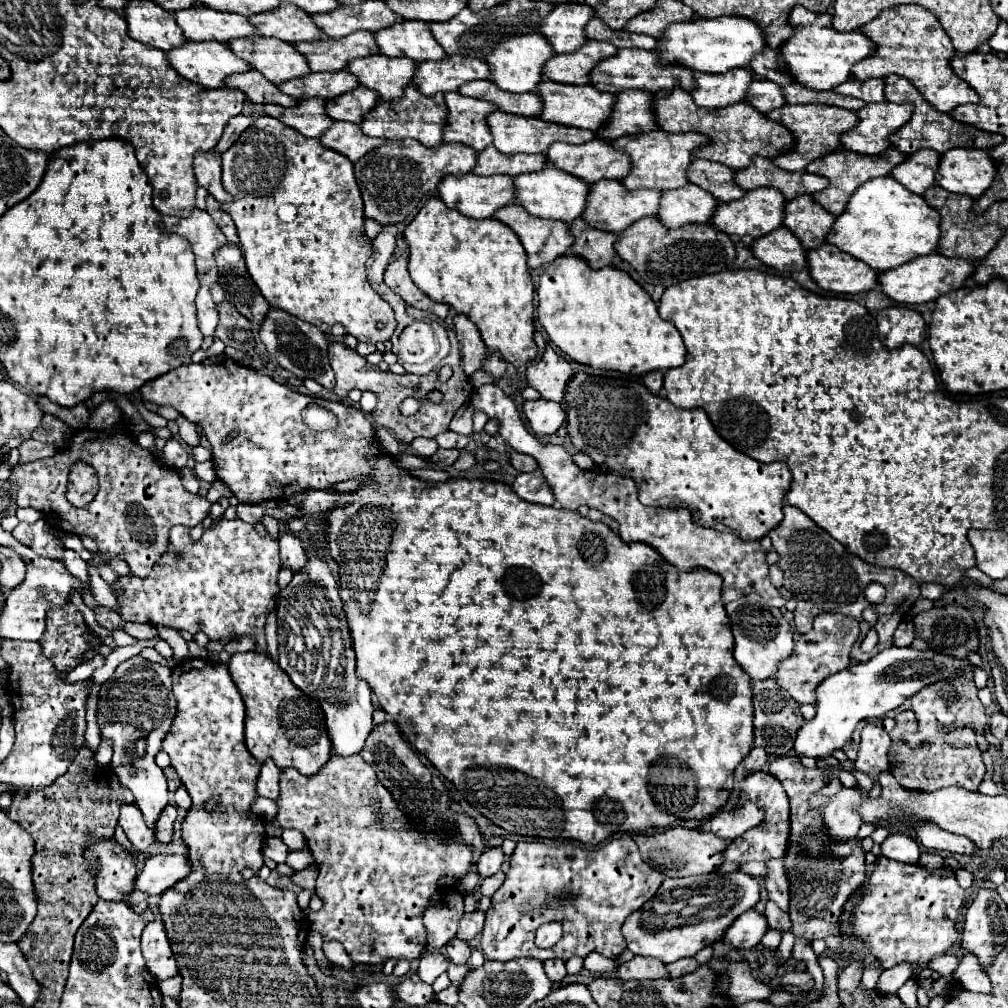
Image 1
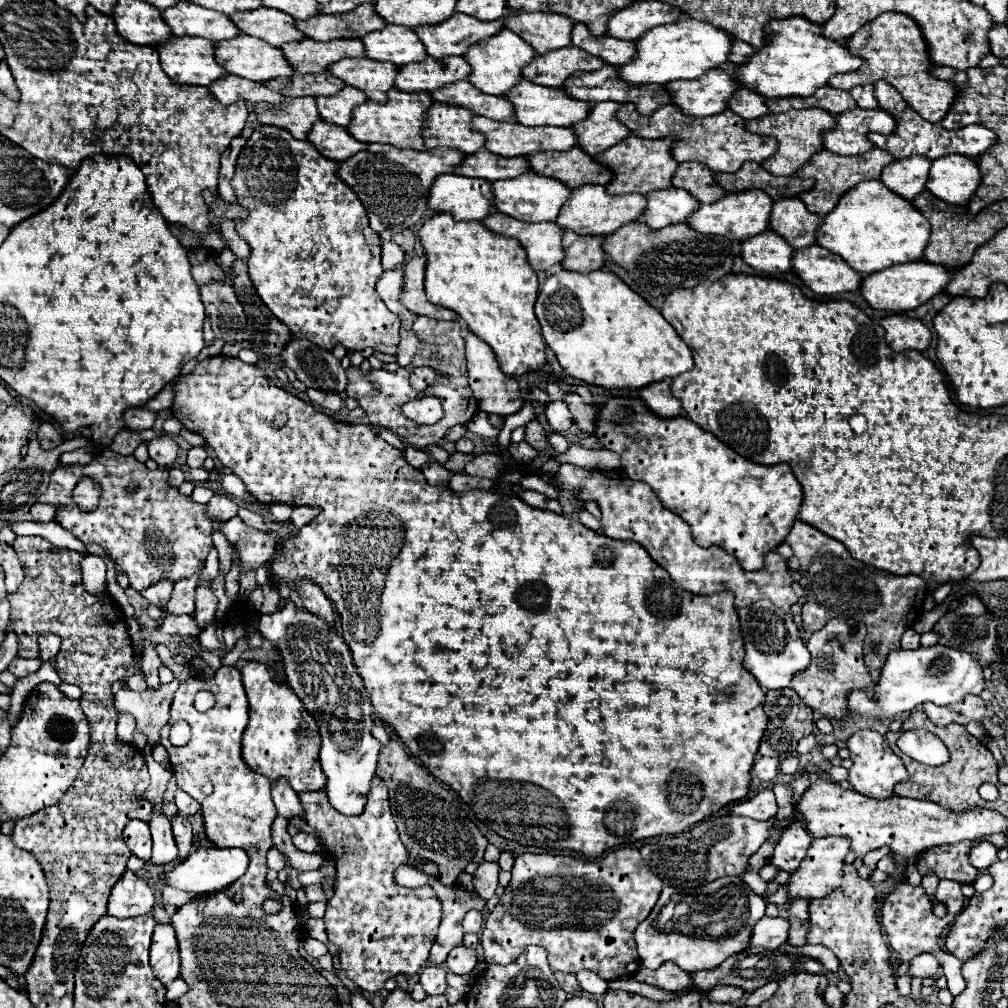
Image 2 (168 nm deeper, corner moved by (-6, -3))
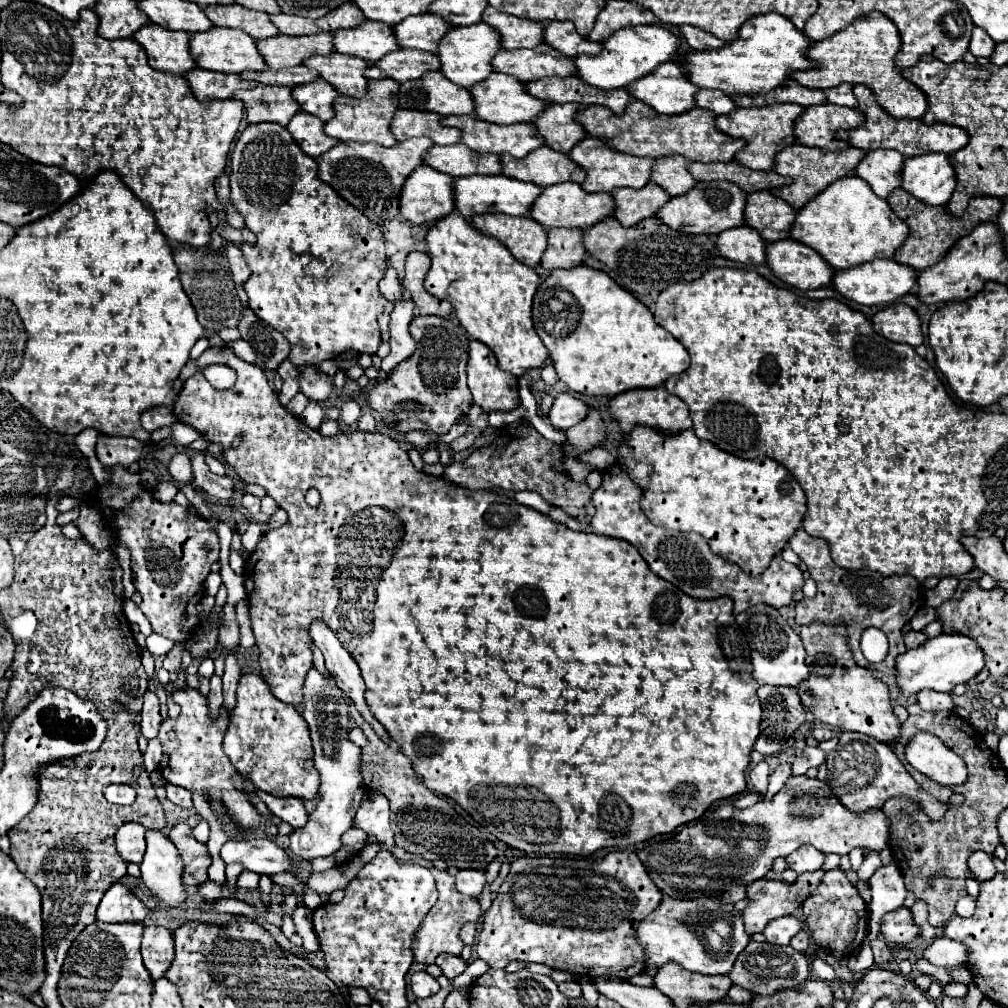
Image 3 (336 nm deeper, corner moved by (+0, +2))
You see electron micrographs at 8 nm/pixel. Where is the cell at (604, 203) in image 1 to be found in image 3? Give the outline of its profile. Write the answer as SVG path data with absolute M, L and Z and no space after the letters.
M560 183L546 187L536 199L530 217L536 219L542 227L552 229L552 227L578 227L578 229L590 229L598 221L614 215L614 199L610 193L586 193L580 183Z

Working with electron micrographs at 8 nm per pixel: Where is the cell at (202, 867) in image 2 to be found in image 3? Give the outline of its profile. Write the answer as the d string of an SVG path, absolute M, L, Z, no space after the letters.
M240 839L226 841L222 847L222 861L226 865L240 863L244 869L254 873L276 875L290 871L290 857L272 839Z

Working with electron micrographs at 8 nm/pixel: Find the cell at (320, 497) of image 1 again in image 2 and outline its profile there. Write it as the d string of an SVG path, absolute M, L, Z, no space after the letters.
M306 506L294 508L294 512L292 512L292 516L290 516L290 524L296 526L296 528L302 528L302 526L308 524L308 520L312 520L318 512L320 512L320 508L306 508Z

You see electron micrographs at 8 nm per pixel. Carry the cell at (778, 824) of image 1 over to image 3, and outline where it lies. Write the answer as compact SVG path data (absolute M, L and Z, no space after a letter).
M802 845L798 847L792 855L786 857L786 863L790 869L794 869L796 873L806 873L806 871L816 871L822 867L824 863L824 855L820 851L816 851L816 847L812 845Z

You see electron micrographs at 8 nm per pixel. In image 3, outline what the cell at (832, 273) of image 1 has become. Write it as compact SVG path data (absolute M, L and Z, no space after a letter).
M794 239L768 243L768 265L784 283L804 291L828 287L834 277L834 269L818 251Z

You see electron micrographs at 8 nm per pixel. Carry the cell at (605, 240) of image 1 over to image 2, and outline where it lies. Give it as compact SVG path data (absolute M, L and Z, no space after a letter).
M566 230L562 238L562 246L564 246L562 268L582 274L600 270L606 260L606 254L602 252L602 242L604 236L580 236Z

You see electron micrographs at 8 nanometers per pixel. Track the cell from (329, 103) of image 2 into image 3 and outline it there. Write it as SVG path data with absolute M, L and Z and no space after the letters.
M324 79L294 87L292 95L300 103L302 111L322 121L330 121L334 117L334 99L338 97L338 91L330 87L330 83L324 83Z

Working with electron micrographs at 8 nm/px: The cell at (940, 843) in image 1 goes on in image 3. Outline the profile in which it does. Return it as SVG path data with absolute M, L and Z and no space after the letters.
M974 851L968 859L968 867L972 871L972 875L978 879L978 881L984 881L984 879L990 879L994 873L996 873L996 867L992 863L992 857L986 853L986 851Z

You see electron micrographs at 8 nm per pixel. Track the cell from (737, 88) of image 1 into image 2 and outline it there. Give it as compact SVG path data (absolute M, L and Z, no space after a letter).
M714 68L714 72L706 72L706 76L700 76L698 80L664 84L664 90L672 94L670 102L676 104L682 114L704 118L724 112L728 98L736 90L736 82L724 70Z

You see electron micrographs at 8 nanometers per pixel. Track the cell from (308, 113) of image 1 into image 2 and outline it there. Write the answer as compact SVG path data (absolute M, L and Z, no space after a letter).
M284 98L282 104L254 104L254 114L260 124L272 124L288 130L292 136L306 140L312 124L320 120L314 98Z

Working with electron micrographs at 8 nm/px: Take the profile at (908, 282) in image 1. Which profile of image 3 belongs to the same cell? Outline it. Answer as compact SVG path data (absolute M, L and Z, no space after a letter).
M874 259L872 263L862 263L860 267L850 267L848 271L838 271L832 279L834 289L850 301L860 305L892 305L904 295L908 295L918 283L918 271L894 259Z

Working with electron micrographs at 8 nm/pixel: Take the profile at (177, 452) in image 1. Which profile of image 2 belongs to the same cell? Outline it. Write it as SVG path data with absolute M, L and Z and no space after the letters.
M162 434L160 438L148 442L148 456L158 466L170 466L176 460L176 454L178 454L178 444L168 434Z

